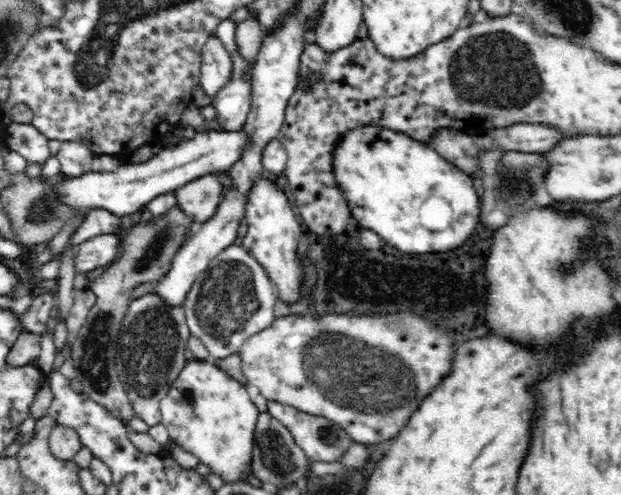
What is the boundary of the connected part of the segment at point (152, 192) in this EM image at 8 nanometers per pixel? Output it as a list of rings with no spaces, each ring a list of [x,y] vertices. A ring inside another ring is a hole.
[[[243,127],[233,132],[197,132],[192,139],[178,143],[174,147],[162,146],[152,159],[144,163],[132,164],[125,159],[114,171],[88,172],[73,178],[59,176],[60,180],[54,190],[58,198],[72,208],[103,209],[122,217],[139,211],[158,195],[175,192],[189,181],[208,173],[228,170],[242,157],[242,151],[246,147],[248,132]]]

